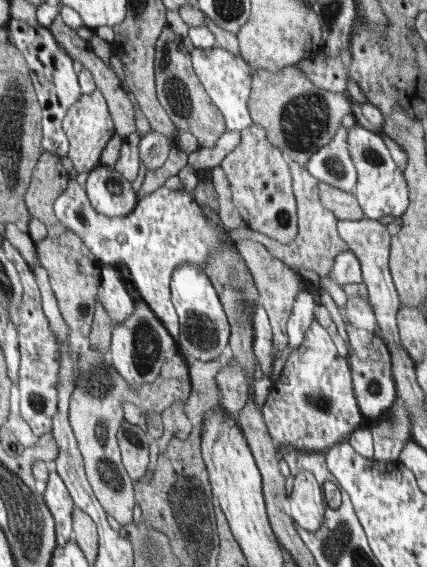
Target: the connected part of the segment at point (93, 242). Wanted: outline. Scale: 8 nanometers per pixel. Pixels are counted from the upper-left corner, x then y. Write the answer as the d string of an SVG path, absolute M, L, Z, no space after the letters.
M68 180L68 188L56 199L53 209L62 225L77 234L101 264L124 263L142 301L177 340L181 322L172 301L173 272L182 264L197 265L204 269L213 252L222 247L218 229L210 225L209 218L193 193L172 191L163 186L142 197L141 203L130 216L108 217L93 209L84 187L81 189L75 180Z

